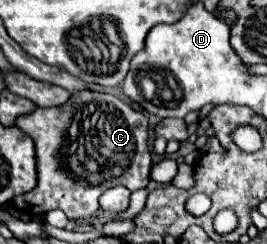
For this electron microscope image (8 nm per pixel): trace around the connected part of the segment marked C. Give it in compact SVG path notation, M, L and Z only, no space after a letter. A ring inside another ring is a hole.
M78 90L72 92L70 100L62 106L36 106L30 114L18 116L16 126L36 144L38 184L34 190L20 196L32 216L44 216L46 212L60 208L70 220L90 218L96 214L98 198L104 190L116 184L122 184L132 192L148 186L152 170L152 158L146 144L148 120L142 112L112 94ZM116 170L124 172L116 178Z

